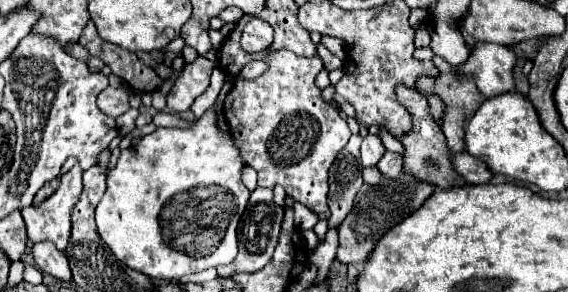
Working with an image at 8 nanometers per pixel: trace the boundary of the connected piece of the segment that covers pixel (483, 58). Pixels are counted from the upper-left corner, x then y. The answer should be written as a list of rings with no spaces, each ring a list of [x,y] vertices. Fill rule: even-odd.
[[[478,43],[469,59],[457,67],[452,67],[437,56],[432,60],[441,73],[460,71],[476,77],[476,85],[484,93],[484,97],[496,97],[502,93],[516,91],[514,65],[518,57],[508,47]]]

